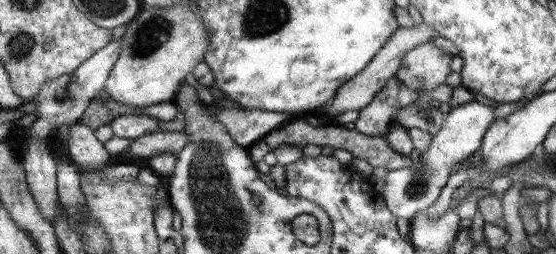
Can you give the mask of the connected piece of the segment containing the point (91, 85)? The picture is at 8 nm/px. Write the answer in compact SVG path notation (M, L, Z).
M120 40L111 42L96 51L80 67L72 73L61 75L40 88L40 93L31 101L36 103L34 111L36 121L31 124L30 131L26 135L26 142L21 163L26 171L25 178L35 202L39 204L39 211L48 222L56 213L59 199L57 198L57 161L53 153L52 137L61 125L77 123L88 109L88 105L105 89L108 76L120 55Z

